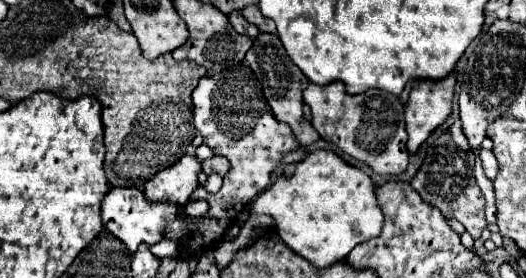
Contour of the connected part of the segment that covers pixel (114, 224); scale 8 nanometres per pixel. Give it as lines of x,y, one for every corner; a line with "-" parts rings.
111,189
101,205
101,219
105,229
111,235
115,235
119,241
123,241
129,253
135,253
141,243
145,245
159,243
163,239
163,225
167,225
167,221
171,221
175,213
177,213
177,205
151,203
143,197
139,189

